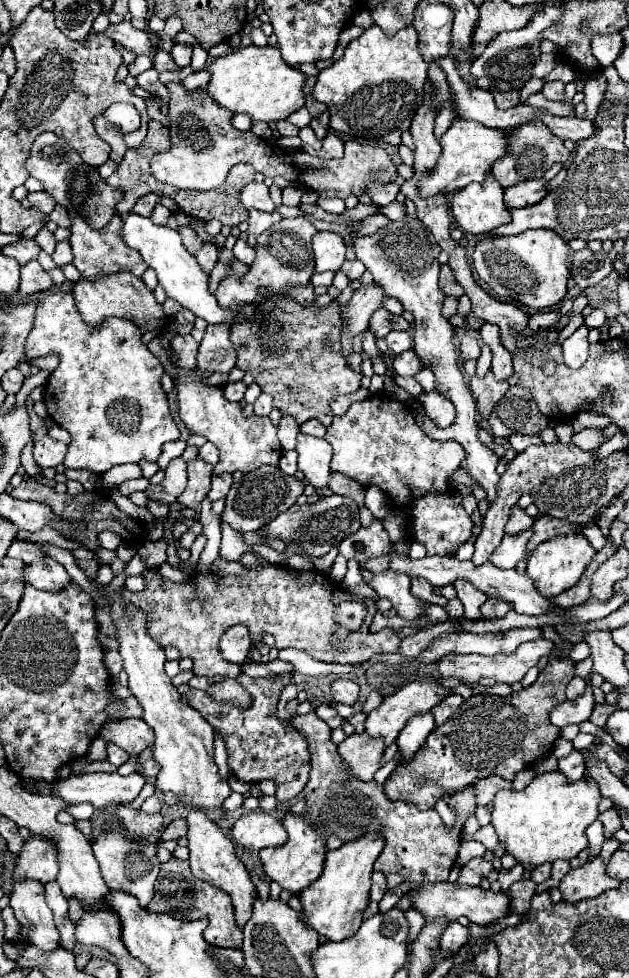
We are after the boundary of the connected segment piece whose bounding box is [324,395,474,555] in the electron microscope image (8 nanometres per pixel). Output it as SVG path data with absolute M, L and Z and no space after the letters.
M370 395L354 403L344 415L334 417L324 439L332 445L332 471L360 485L376 485L390 495L410 517L408 533L426 545L428 555L452 555L472 535L472 519L462 505L452 501L450 475L466 453L456 441L434 441L414 421L408 407L396 399Z

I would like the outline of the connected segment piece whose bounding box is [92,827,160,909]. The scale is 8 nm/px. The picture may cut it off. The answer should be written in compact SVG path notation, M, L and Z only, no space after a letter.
M122 827L106 831L94 845L94 857L100 863L100 873L106 885L114 891L130 893L138 899L140 907L146 909L148 903L154 897L154 881L158 877L158 859L156 859L156 845L152 843L140 843L140 841L128 841L126 831Z

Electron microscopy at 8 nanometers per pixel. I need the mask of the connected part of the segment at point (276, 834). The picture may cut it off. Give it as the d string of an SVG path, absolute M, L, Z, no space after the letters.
M260 809L242 815L236 821L232 835L238 845L256 851L264 847L280 847L286 843L286 829L282 823Z

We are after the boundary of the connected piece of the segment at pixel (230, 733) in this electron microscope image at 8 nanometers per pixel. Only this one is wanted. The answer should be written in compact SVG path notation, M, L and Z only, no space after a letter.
M244 673L238 675L238 683L252 695L252 707L250 709L238 709L228 703L218 703L210 699L204 691L198 689L188 689L188 705L194 707L196 711L202 713L202 717L224 737L226 749L228 749L228 765L232 773L240 781L248 783L258 783L264 779L276 781L278 803L288 802L294 797L298 797L308 783L308 773L310 773L310 753L308 753L308 743L304 737L292 727L284 725L278 715L276 715L276 705L280 691L284 685L288 685L292 677L280 675L278 679L254 679Z

